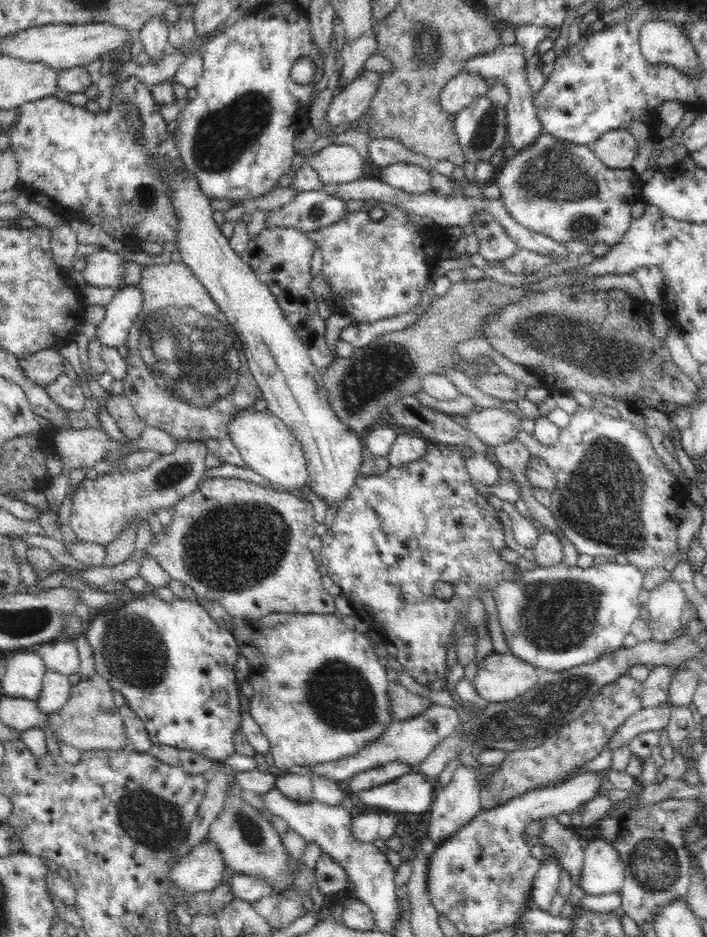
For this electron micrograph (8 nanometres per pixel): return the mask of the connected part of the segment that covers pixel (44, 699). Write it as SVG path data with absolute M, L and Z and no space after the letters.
M47 669L43 678L43 685L35 700L40 712L45 715L60 710L69 699L71 683L68 676L54 670Z

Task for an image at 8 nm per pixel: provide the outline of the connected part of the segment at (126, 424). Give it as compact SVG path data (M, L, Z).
M124 394L110 395L105 406L110 416L126 438L138 438L147 424L136 414L134 407Z

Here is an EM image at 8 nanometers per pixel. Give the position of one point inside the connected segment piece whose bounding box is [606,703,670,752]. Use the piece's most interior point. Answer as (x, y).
(655, 717)

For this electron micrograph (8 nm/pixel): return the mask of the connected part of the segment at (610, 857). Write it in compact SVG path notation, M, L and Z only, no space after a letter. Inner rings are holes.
M597 835L583 847L579 888L588 895L618 893L625 882L626 865L612 843Z

